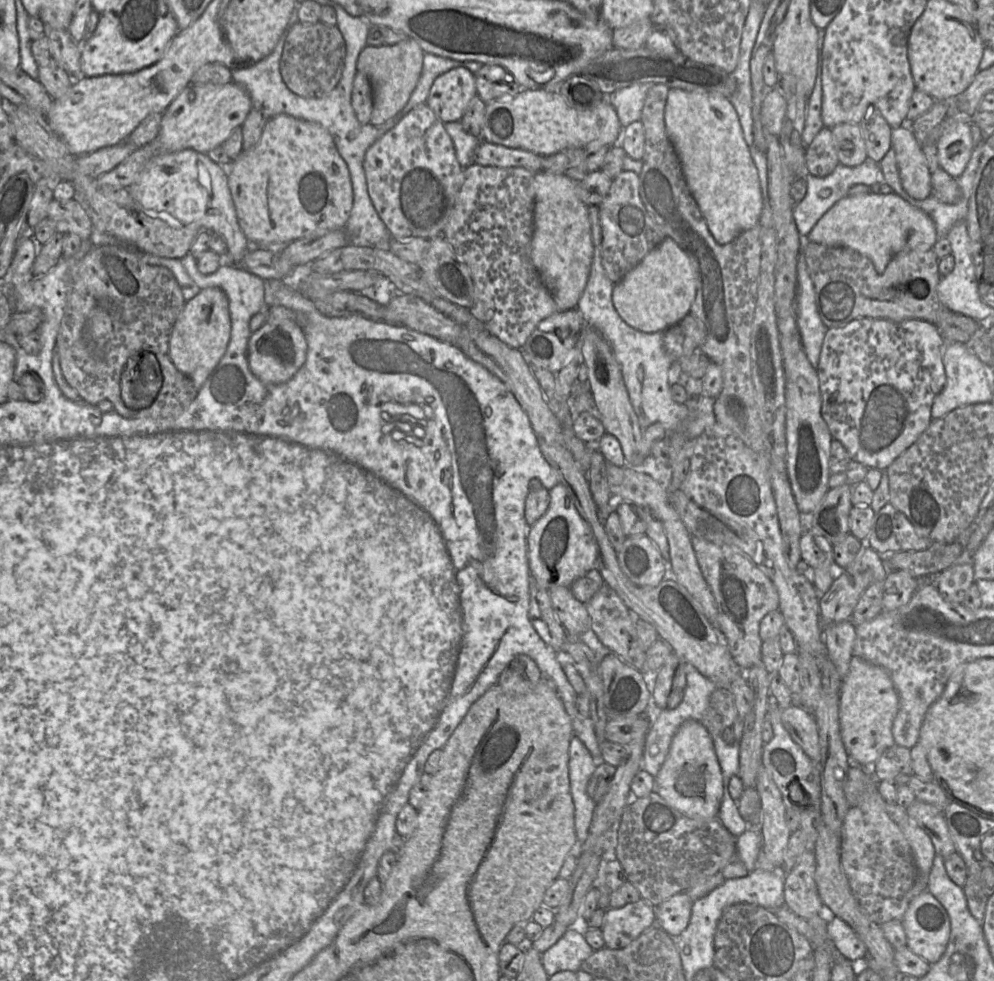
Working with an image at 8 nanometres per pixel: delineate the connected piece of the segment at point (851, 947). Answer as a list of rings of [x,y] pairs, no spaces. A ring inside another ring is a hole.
[[[832,917],[827,924],[827,934],[840,956],[855,964],[864,962],[866,946],[845,921]]]

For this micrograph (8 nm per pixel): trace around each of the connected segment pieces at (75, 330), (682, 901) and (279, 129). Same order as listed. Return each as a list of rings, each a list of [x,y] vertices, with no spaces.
[[[96,246],[70,269],[69,291],[64,308],[64,315],[59,327],[56,351],[60,359],[60,367],[66,382],[78,393],[80,399],[88,404],[97,405],[102,400],[109,400],[114,411],[127,418],[174,418],[185,411],[197,396],[197,388],[193,381],[179,371],[169,357],[170,334],[174,323],[179,317],[186,301],[181,288],[173,275],[166,267],[144,263],[136,254],[117,246]]]
[[[680,892],[655,907],[656,925],[672,937],[680,935],[688,926],[694,901]]]
[[[278,114],[267,119],[259,142],[226,168],[239,226],[251,246],[285,245],[307,236],[344,229],[353,207],[350,172],[330,133],[315,122]]]

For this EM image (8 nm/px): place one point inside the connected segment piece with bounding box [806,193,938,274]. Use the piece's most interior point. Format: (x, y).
(879, 226)

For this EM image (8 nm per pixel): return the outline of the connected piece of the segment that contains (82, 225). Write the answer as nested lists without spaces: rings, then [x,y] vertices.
[[[53,199],[48,206],[47,218],[54,221],[57,232],[73,233],[82,240],[90,239],[92,222],[85,210],[74,199],[68,201]]]

